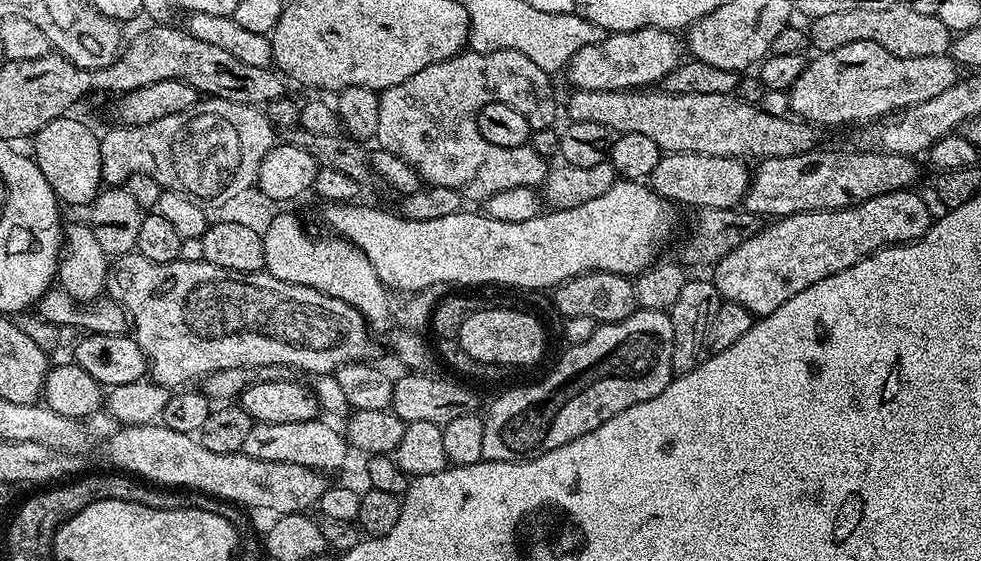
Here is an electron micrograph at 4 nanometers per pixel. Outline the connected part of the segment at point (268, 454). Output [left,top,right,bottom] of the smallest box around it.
[243,419,350,470]

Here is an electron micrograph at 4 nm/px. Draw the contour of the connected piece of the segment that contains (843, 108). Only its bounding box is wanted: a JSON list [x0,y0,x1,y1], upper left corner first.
[790,42,958,126]

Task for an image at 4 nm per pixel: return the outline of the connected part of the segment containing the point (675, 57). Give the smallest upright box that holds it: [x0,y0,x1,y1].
[566,28,682,92]

